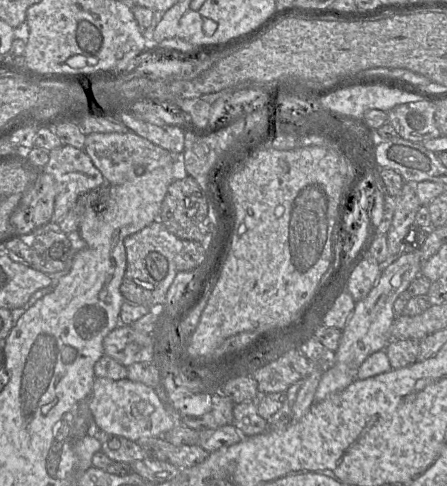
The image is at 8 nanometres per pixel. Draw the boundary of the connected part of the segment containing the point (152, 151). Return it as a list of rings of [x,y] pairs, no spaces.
[[[131,131],[126,133],[91,133],[85,136],[85,153],[111,186],[121,185],[138,176],[135,173],[137,166],[143,166],[145,171],[151,171],[174,161],[175,155],[171,152]]]

